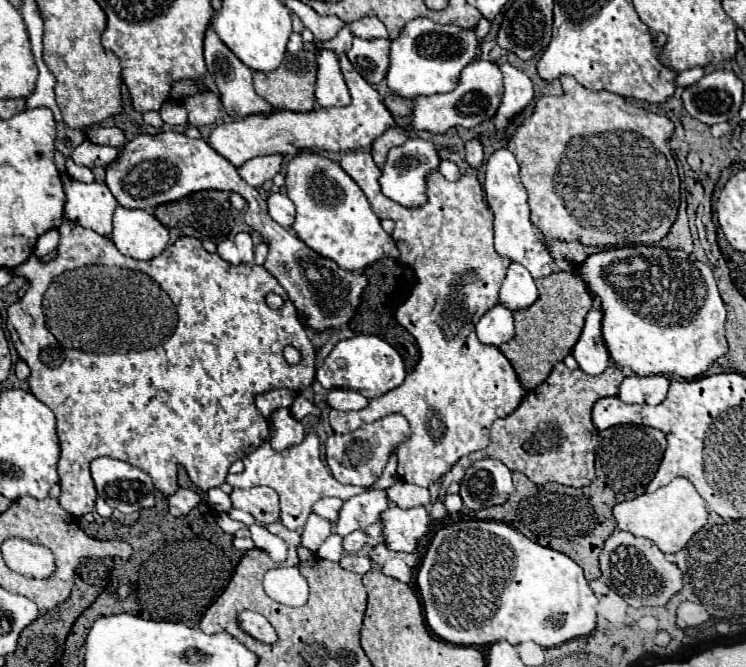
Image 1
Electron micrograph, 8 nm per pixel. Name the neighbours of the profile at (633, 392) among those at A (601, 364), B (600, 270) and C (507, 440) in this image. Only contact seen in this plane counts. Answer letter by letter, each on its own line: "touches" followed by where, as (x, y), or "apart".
A: apart
B: touches (649, 375)
C: touches (620, 383)

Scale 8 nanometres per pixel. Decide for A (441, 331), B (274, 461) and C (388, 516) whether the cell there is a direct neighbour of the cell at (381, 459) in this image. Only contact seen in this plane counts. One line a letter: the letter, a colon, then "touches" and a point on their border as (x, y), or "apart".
A: touches (379, 419)
B: touches (353, 484)
C: apart

